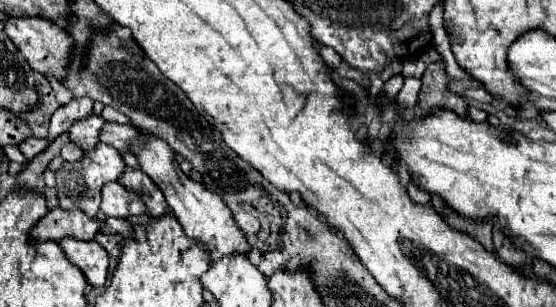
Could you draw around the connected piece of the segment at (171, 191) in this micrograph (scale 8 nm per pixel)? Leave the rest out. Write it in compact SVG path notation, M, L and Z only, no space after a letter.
M142 133L142 141L138 141L138 145L134 145L132 153L138 157L142 171L146 175L150 175L152 181L164 193L164 197L166 197L174 217L182 225L184 233L188 237L200 241L208 249L212 261L218 261L224 255L248 255L250 253L250 245L248 245L242 229L236 225L226 203L220 199L220 195L206 189L206 185L192 181L188 175L184 175L180 171L176 159L174 159L174 151L166 145L166 141L150 137L148 133Z

